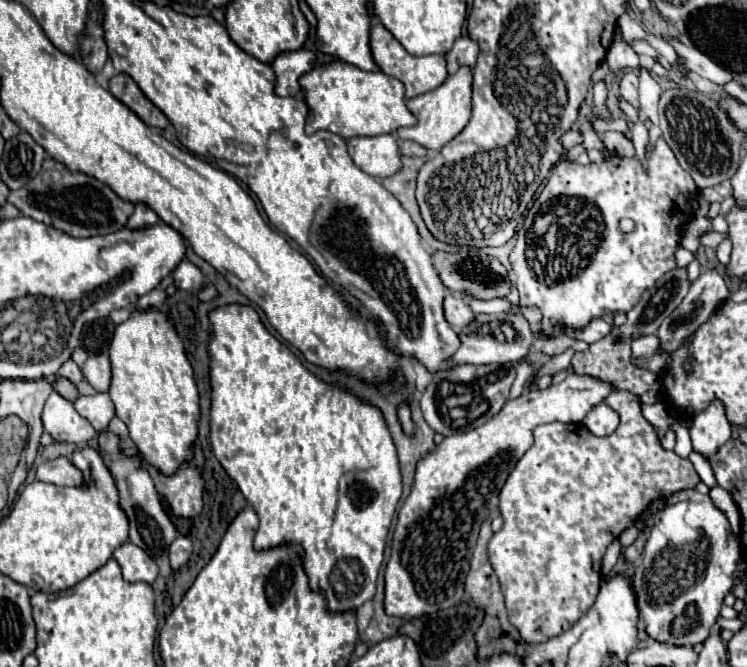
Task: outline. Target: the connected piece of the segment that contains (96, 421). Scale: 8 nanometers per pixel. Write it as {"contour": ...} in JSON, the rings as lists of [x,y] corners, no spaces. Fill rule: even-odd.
{"contour":[[[107,393],[79,397],[73,405],[85,419],[89,419],[89,423],[95,427],[97,433],[103,433],[109,421],[115,417],[115,405],[111,403],[111,397]]]}

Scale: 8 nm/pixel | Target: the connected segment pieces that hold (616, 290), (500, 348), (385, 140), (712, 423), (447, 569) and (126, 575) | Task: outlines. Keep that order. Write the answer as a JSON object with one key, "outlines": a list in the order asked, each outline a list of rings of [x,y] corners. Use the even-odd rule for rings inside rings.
{"outlines":[[[[663,139],[655,143],[655,151],[647,155],[647,161],[647,171],[643,171],[637,157],[613,157],[601,165],[579,165],[561,159],[551,169],[547,185],[528,210],[523,227],[529,229],[544,203],[565,195],[591,199],[591,203],[603,211],[603,233],[599,233],[599,237],[593,241],[573,245],[573,257],[547,257],[545,265],[541,265],[537,257],[527,255],[527,259],[523,259],[523,251],[529,251],[529,245],[535,245],[535,237],[525,239],[523,231],[517,235],[517,243],[509,259],[517,273],[519,297],[523,305],[537,305],[541,309],[541,331],[545,335],[559,333],[555,323],[565,323],[579,329],[603,313],[627,313],[631,307],[635,307],[635,303],[639,303],[643,291],[653,287],[661,275],[675,269],[673,253],[681,243],[681,225],[689,219],[689,199],[697,193],[697,185],[691,175],[681,169],[673,151]],[[623,217],[635,219],[633,233],[623,233],[619,229],[619,221]],[[567,275],[575,275],[575,279],[565,279]]],[[[497,315],[495,319],[505,321],[505,323],[509,323],[509,325],[515,329],[515,337],[513,337],[511,341],[497,341],[497,339],[493,337],[493,333],[485,329],[483,321],[475,319],[475,321],[471,321],[467,327],[463,327],[463,329],[457,331],[461,345],[459,345],[459,349],[455,351],[455,355],[451,357],[449,363],[451,363],[451,365],[461,365],[461,363],[469,363],[469,365],[489,365],[489,363],[509,363],[509,361],[515,363],[515,361],[521,361],[521,359],[527,355],[529,347],[531,347],[531,327],[529,327],[529,323],[527,323],[521,315],[519,315],[519,317],[517,317],[517,315]]],[[[393,135],[353,137],[349,139],[347,149],[355,165],[377,179],[387,179],[403,167],[399,145]]],[[[713,401],[707,409],[703,409],[699,415],[693,417],[691,441],[695,451],[709,457],[729,439],[731,439],[731,423],[727,419],[723,403]]],[[[571,371],[567,379],[557,385],[549,385],[547,389],[533,387],[527,393],[519,395],[517,399],[507,401],[505,407],[495,417],[491,417],[485,425],[469,433],[445,437],[443,443],[437,445],[435,453],[429,453],[425,459],[421,459],[417,463],[411,495],[405,499],[399,511],[399,519],[397,519],[397,527],[391,543],[391,559],[385,569],[387,571],[387,591],[385,591],[387,615],[411,619],[411,617],[421,617],[425,613],[447,609],[459,603],[465,593],[465,577],[469,571],[479,527],[491,515],[491,511],[497,511],[499,491],[507,481],[507,475],[511,473],[515,463],[525,455],[525,451],[533,445],[533,429],[541,423],[551,423],[551,421],[581,423],[583,417],[589,413],[589,409],[599,405],[605,397],[607,397],[607,383],[603,383],[601,379],[595,379],[593,375],[575,375],[575,371]]],[[[125,543],[123,547],[119,547],[113,557],[117,559],[121,571],[123,571],[123,579],[127,583],[153,583],[157,579],[157,565],[147,557],[145,551],[141,551],[139,547],[135,547],[133,543]]]]}

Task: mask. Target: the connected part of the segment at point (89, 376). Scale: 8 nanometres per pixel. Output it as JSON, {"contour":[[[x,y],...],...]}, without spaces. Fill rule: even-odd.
{"contour":[[[91,355],[81,367],[85,379],[97,389],[107,391],[111,385],[111,365],[107,355]]]}

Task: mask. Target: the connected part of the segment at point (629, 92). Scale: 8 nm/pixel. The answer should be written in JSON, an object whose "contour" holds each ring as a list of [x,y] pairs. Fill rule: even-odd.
{"contour":[[[625,69],[625,71],[623,71],[623,77],[621,77],[621,81],[619,81],[619,93],[621,93],[621,97],[625,97],[631,105],[635,105],[637,109],[641,109],[637,85],[639,85],[637,73],[633,73],[631,69]]]}

